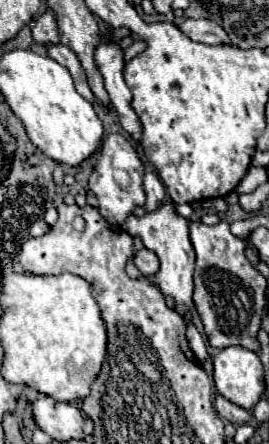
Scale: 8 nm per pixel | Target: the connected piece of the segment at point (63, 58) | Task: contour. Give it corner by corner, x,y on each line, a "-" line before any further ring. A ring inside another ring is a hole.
49,44
49,46
47,46
47,54
71,72
71,76
73,76
73,80
75,80
75,88
79,90
79,94
81,94
83,98
87,98
89,102
95,104
97,100
95,100
91,88
87,86
85,72
83,72
83,68
81,68
81,62
79,62
77,56
73,54
73,50
69,50
69,48
63,46
63,44

